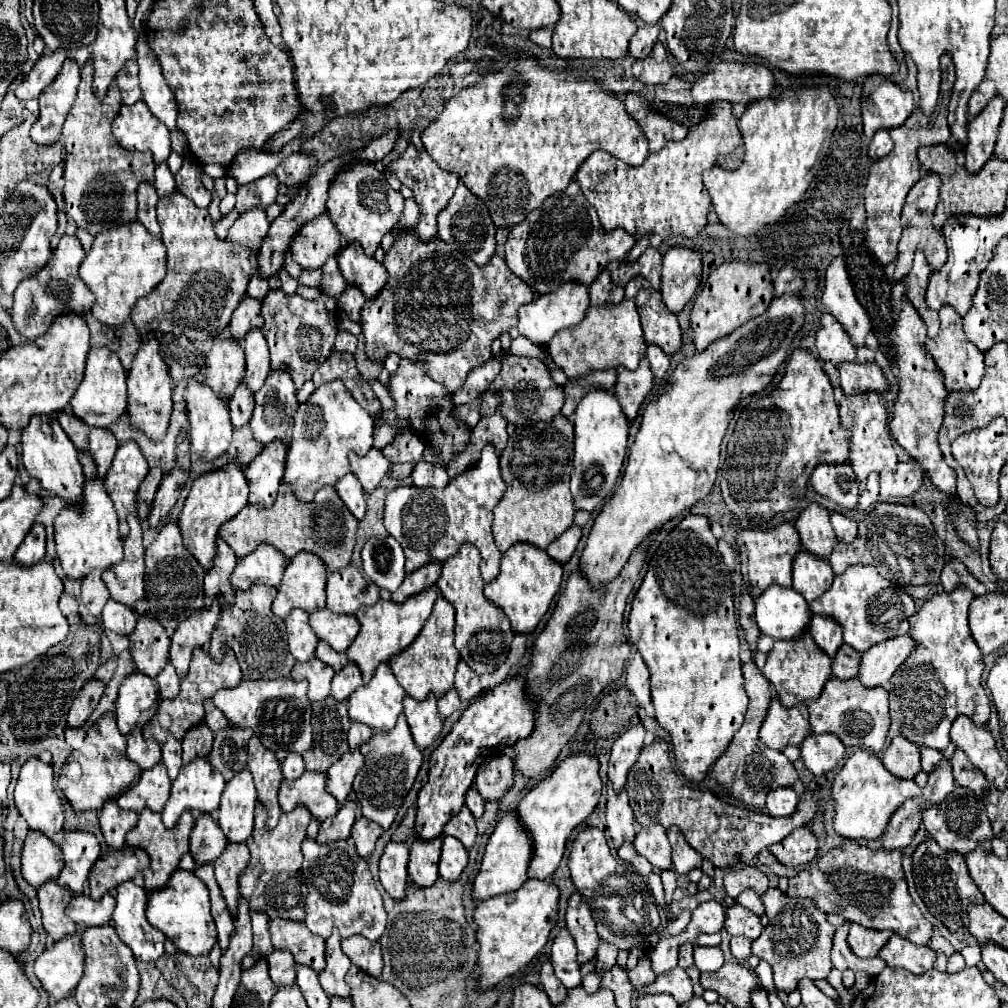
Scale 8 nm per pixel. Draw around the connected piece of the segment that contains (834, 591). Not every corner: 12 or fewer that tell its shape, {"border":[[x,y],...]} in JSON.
{"border":[[852,565],[812,601],[864,653],[908,633],[916,605],[874,565]]}

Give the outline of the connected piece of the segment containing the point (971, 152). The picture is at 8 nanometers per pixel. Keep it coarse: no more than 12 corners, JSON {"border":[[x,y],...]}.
{"border":[[994,97],[968,121],[966,169],[992,157],[1004,99]]}

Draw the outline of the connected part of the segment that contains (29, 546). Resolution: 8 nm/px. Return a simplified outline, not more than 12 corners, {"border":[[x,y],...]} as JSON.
{"border":[[40,523],[16,551],[14,561],[28,567],[46,555],[46,533]]}

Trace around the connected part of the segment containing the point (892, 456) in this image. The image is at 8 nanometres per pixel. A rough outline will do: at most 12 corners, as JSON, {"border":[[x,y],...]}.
{"border":[[876,393],[838,403],[852,429],[850,463],[862,489],[872,471],[896,469],[888,409]]}

